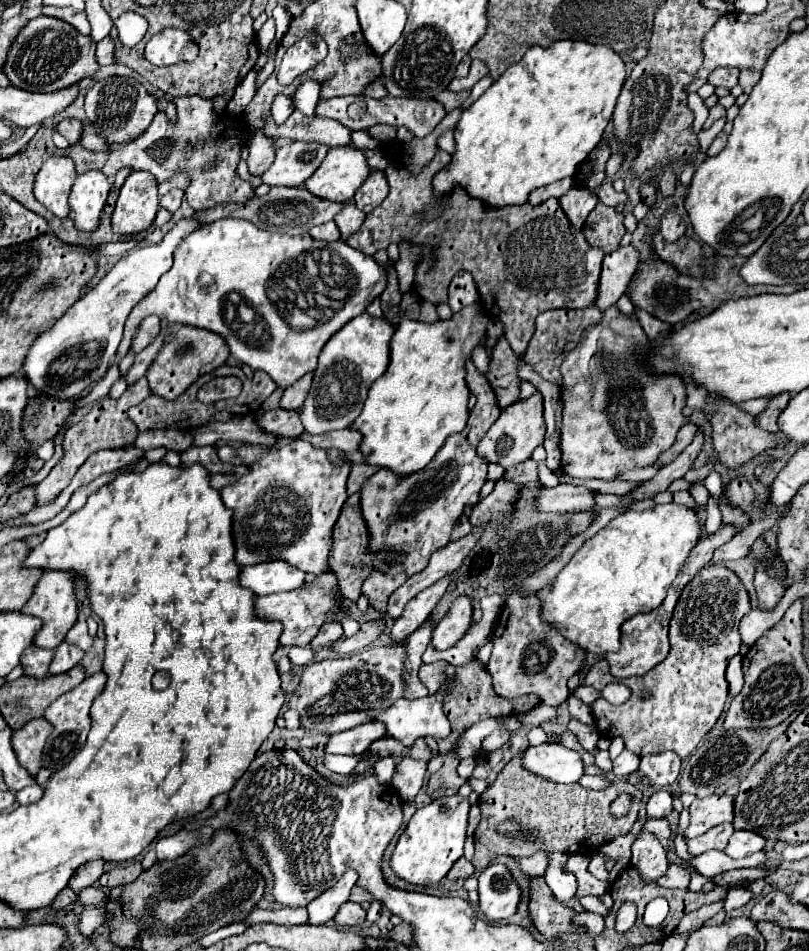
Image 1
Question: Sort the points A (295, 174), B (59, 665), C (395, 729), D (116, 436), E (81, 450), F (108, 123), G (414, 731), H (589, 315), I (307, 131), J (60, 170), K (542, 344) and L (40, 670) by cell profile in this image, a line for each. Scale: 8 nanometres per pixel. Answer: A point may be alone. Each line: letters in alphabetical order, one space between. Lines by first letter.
A
B
C G
D E
F
H K
I
J
L

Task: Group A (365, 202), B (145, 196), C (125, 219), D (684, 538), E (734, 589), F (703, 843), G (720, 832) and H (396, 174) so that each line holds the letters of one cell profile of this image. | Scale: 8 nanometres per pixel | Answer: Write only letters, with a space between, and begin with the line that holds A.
A
B C
D
E
F G
H

